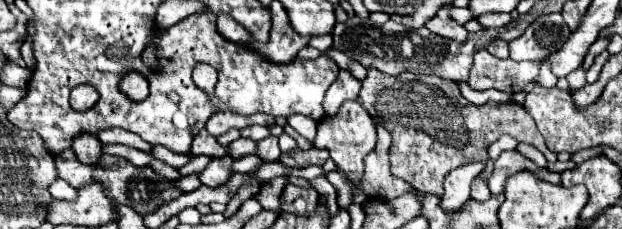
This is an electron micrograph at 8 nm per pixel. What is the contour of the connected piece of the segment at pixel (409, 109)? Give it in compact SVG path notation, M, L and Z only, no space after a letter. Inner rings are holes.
M376 69L368 71L368 77L362 81L362 91L360 91L360 99L364 109L370 113L370 117L374 119L376 125L382 125L390 131L392 135L392 147L390 147L390 163L392 163L392 175L408 181L414 189L418 189L420 193L434 193L434 195L442 195L442 181L444 177L454 169L454 167L462 167L468 163L476 163L476 161L486 161L488 157L488 147L500 139L502 135L510 135L516 141L524 141L528 145L534 145L540 153L544 153L544 157L552 163L556 161L556 153L548 151L544 137L540 135L540 131L536 129L534 119L526 113L526 109L518 103L486 103L486 105L472 105L468 103L460 91L458 85L454 81L444 81L444 79L436 79L434 85L428 83L400 83L396 77L388 77Z

